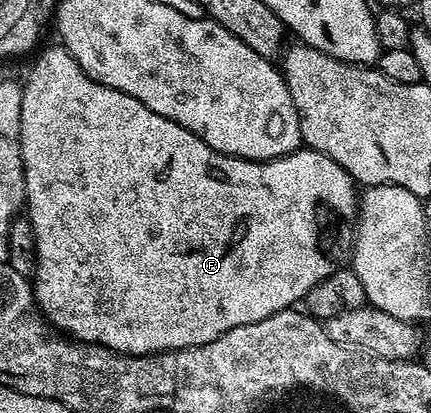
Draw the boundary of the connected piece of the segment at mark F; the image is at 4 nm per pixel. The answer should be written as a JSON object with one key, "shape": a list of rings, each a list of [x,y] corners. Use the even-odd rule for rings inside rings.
{"shape":[[[44,47],[37,52],[38,60],[31,65],[22,83],[20,157],[26,186],[24,211],[30,220],[38,258],[32,276],[34,302],[55,332],[80,343],[98,343],[125,355],[155,355],[157,351],[199,347],[208,341],[216,341],[216,337],[228,333],[228,329],[264,321],[264,317],[272,317],[272,313],[301,304],[317,283],[336,270],[334,250],[338,247],[338,226],[357,216],[360,198],[354,180],[344,168],[336,165],[336,161],[309,149],[261,161],[238,159],[235,155],[213,151],[196,137],[196,133],[188,133],[184,125],[176,125],[176,121],[152,113],[152,109],[136,101],[136,97],[128,97],[128,93],[120,93],[120,89],[100,85],[100,81],[88,77],[65,47]]]}

